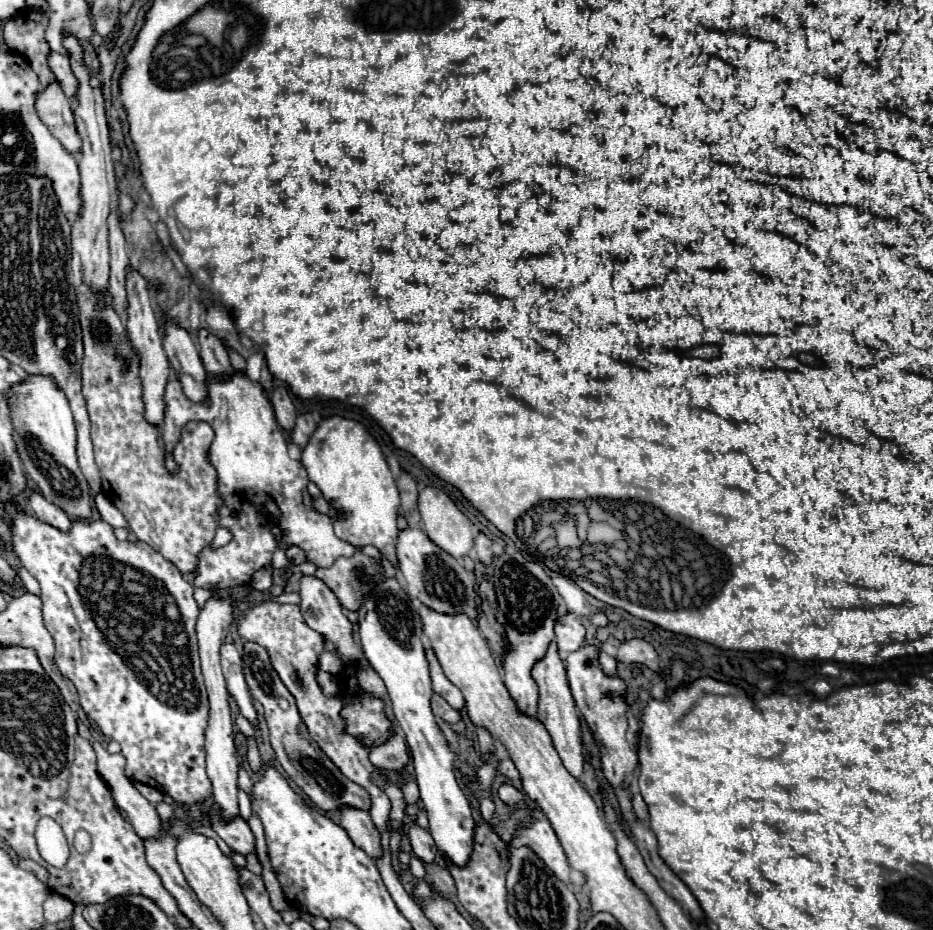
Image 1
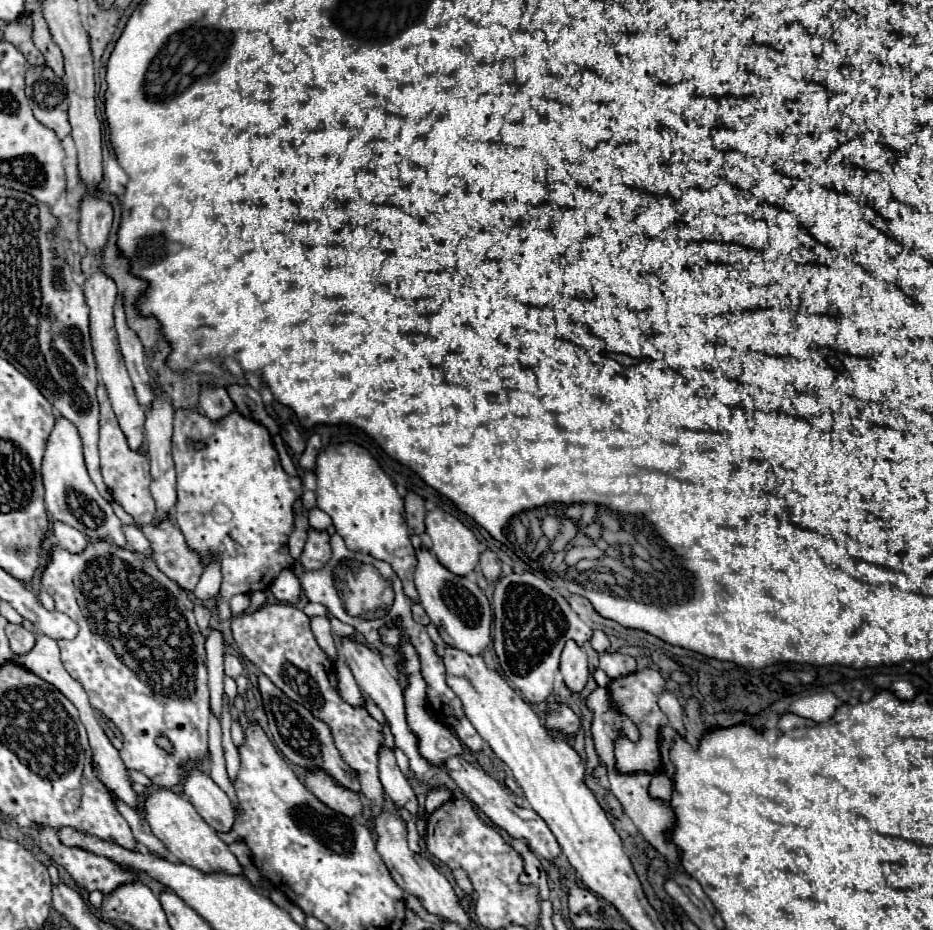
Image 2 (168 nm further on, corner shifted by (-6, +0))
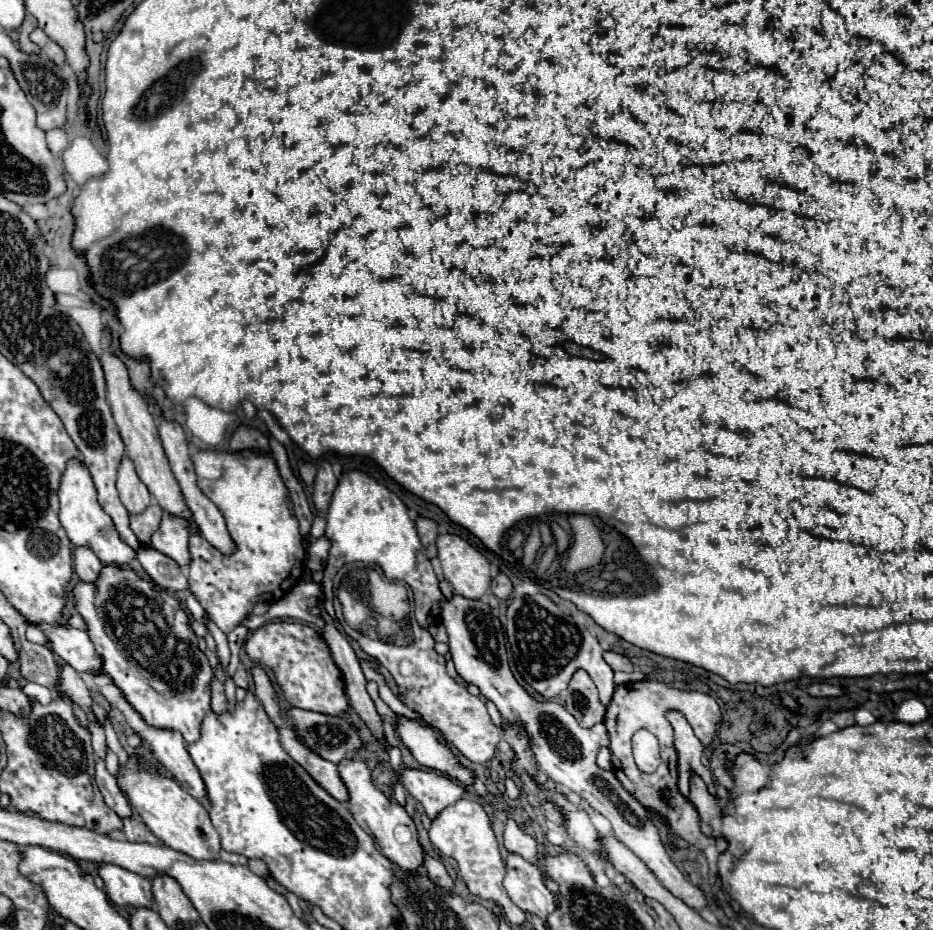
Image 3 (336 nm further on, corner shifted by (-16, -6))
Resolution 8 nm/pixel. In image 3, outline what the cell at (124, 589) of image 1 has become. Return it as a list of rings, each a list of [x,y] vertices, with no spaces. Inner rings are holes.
[[[104,566],[102,576],[96,584],[78,582],[74,588],[76,610],[82,614],[88,626],[88,636],[102,656],[102,670],[112,676],[114,684],[124,692],[126,700],[136,708],[136,712],[156,728],[180,730],[184,740],[196,742],[200,738],[202,718],[210,712],[210,680],[212,668],[204,652],[198,650],[198,638],[188,626],[188,614],[180,608],[180,602],[156,586],[150,580],[140,580],[130,568]]]

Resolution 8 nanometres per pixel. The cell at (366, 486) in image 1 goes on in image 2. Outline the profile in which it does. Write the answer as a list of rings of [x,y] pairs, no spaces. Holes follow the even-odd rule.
[[[356,442],[328,444],[318,454],[314,472],[318,478],[318,488],[316,488],[318,508],[330,514],[336,532],[344,538],[346,546],[354,552],[370,554],[378,560],[388,562],[398,574],[398,578],[402,580],[406,596],[418,602],[416,588],[412,582],[416,556],[406,528],[404,500],[400,498],[392,480],[380,468],[376,458]]]

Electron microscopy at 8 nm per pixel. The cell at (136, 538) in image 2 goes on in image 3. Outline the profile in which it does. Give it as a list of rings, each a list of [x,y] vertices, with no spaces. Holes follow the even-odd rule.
[[[142,546],[138,550],[138,560],[142,568],[146,570],[146,574],[150,576],[150,580],[156,582],[156,586],[164,588],[166,592],[186,592],[188,590],[188,580],[172,558],[160,554],[154,548]]]

